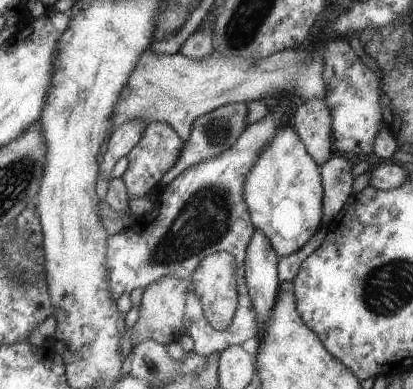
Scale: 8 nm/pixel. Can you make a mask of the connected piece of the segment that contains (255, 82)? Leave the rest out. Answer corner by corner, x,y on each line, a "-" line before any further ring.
304,45
302,48
296,47
295,49
286,49
280,51
278,54
270,55
269,57
263,59
255,59
248,57
227,57
221,56
220,58
214,57
214,55
208,55
205,59
194,60
189,58
188,56
181,55
180,53
174,55
156,55
154,51
150,49
142,55
136,69
134,69
134,73
130,76
130,81
126,83
126,89
120,93
120,99
115,104
113,113
112,113
112,127
110,127
110,133
112,133
112,129
116,129
118,125
122,125
122,123
126,123
126,121
144,121
147,125
153,123
154,121
160,121
161,123
168,123
170,127
176,131
176,134
180,139
182,139
183,143
190,139
190,135
193,134
193,123
198,120
198,117
202,115
209,114
210,112
218,109
218,107
223,107
224,105
232,104
232,103
250,103
252,101
262,101
265,100
267,102
279,102
280,99
290,99
290,107
297,108
302,105
302,103
306,103
306,101
312,99
326,99
326,91
327,88
323,79
323,70
325,66
324,53
320,48
314,48
312,51
310,48
307,48
307,45

